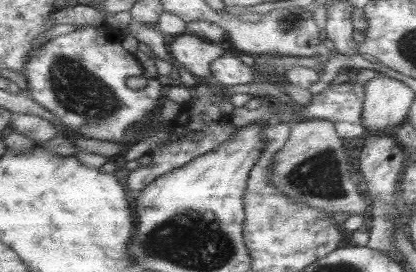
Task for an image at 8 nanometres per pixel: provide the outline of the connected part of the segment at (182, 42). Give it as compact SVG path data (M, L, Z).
M188 31L168 39L172 61L197 80L209 79L210 63L225 51L225 47L222 44L201 41L196 34L192 35Z

